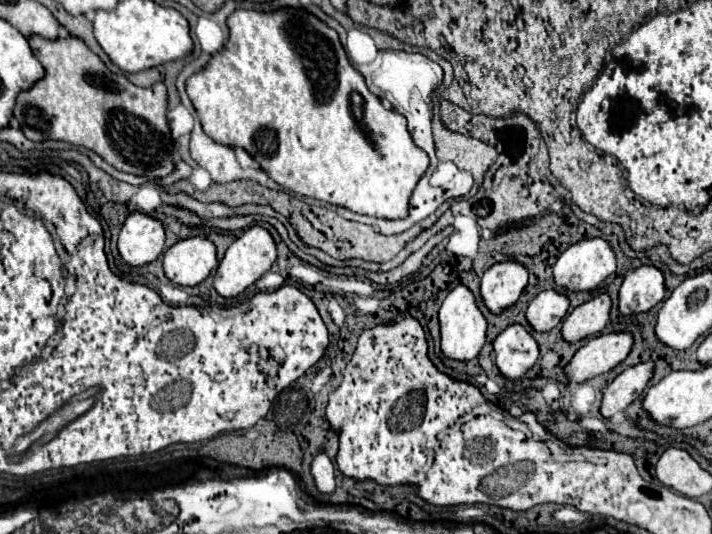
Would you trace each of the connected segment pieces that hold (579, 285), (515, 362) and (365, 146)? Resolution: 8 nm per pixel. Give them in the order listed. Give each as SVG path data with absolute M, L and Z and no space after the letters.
M603 238L571 244L553 266L555 282L567 290L593 290L615 272L615 252Z
M507 326L493 342L497 354L497 366L505 378L521 378L539 356L539 344L535 338L521 326Z
M279 8L279 10L271 10L271 12L235 10L227 18L227 28L229 28L229 40L225 42L225 46L219 52L215 52L211 56L211 60L185 82L187 96L197 110L203 130L221 144L245 148L259 162L259 166L269 174L271 180L275 180L279 186L283 186L295 194L331 202L331 204L349 208L357 214L369 214L369 216L377 216L377 218L395 220L395 218L407 216L409 196L411 196L415 184L419 182L419 178L425 174L425 170L429 166L429 156L425 152L421 152L421 148L417 148L417 144L413 144L413 138L407 130L405 116L401 116L399 112L393 112L391 108L385 108L381 104L381 100L377 96L373 96L373 92L369 92L361 72L357 72L351 66L337 32L333 28L329 28L325 22L321 22L315 14L311 14L303 8Z

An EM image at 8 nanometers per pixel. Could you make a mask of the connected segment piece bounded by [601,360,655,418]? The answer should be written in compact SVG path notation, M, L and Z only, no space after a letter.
M647 360L647 362L639 362L627 370L623 370L603 392L603 404L601 404L601 414L605 418L613 418L615 414L625 412L625 408L637 400L647 382L653 378L655 374L655 362Z

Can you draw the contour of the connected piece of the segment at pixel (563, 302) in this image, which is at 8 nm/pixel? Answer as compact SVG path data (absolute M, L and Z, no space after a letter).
M543 290L531 300L527 308L527 320L537 332L549 332L565 318L567 310L569 298L563 292Z

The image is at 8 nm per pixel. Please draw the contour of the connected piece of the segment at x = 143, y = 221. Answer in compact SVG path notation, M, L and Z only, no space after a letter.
M131 212L119 232L119 254L129 266L143 266L153 262L165 246L165 228L141 212Z

